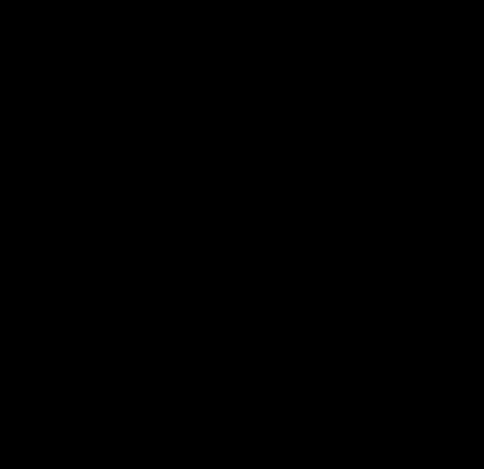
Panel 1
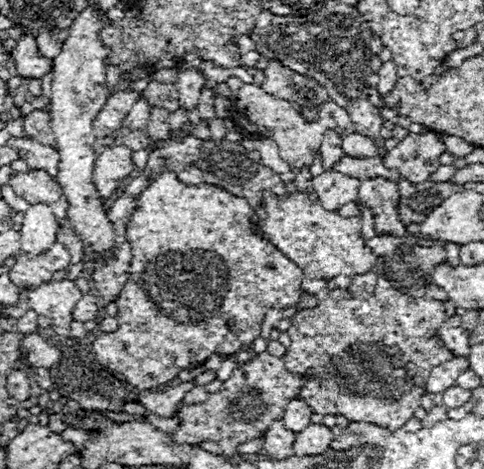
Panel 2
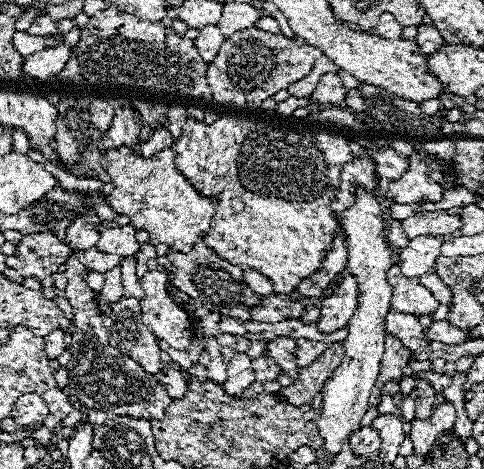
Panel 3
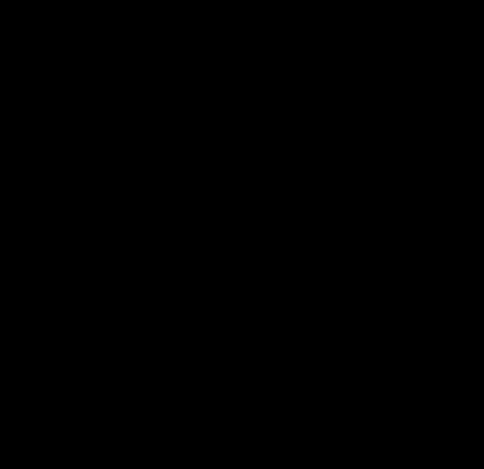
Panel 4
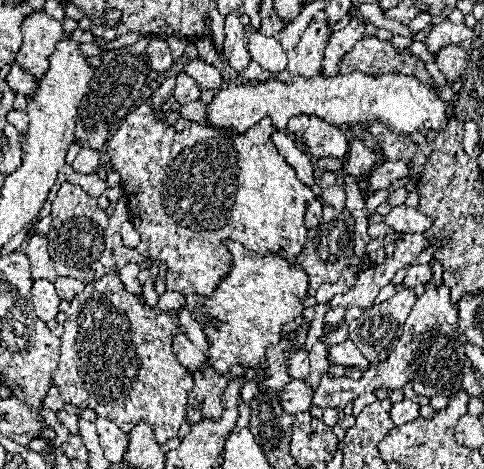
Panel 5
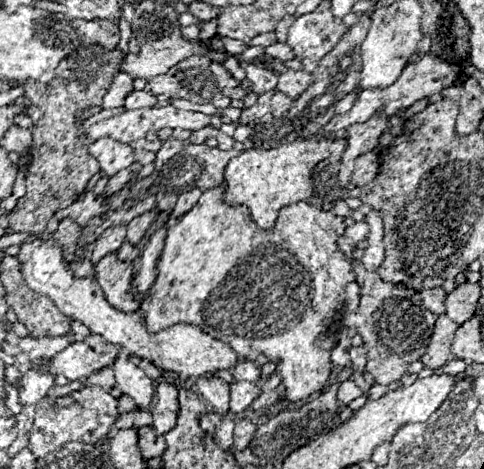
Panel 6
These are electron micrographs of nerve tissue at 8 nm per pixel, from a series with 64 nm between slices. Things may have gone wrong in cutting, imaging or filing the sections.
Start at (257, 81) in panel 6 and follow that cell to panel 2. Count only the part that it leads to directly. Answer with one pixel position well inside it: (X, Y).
(330, 44)

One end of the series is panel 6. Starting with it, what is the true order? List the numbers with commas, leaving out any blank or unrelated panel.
6, 5, 3, 2

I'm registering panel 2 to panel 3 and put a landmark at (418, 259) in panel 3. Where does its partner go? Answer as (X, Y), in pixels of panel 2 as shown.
(38, 222)

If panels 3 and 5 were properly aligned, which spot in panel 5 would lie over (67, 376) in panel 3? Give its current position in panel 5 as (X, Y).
(429, 395)

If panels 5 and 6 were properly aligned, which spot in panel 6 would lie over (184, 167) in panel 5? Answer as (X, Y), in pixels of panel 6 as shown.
(274, 319)

